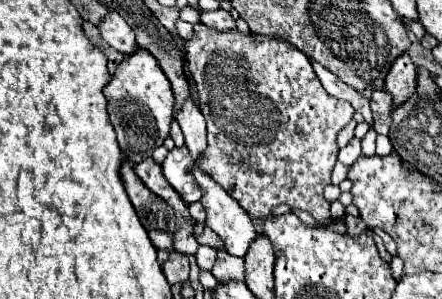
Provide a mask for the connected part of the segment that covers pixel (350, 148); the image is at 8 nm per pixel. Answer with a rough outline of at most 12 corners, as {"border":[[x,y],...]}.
{"border":[[358,141],[340,149],[338,161],[352,165],[358,159]]}

